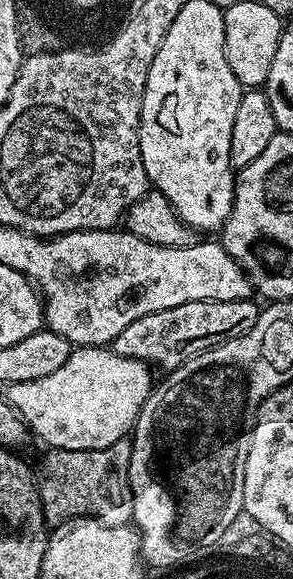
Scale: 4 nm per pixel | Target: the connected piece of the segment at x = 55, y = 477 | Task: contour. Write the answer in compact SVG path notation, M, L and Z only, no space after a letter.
M122 439L106 449L51 449L36 474L42 515L51 527L69 518L97 518L105 526L125 526L134 516L134 493L130 491L131 441Z

